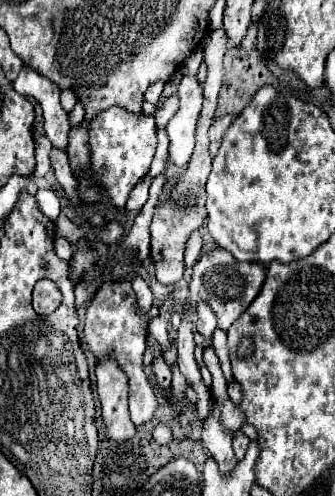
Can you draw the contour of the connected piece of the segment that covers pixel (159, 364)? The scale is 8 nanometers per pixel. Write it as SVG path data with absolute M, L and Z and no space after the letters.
M162 355L159 356L160 357L155 357L152 363L156 380L158 380L159 385L162 388L170 388L172 380L171 368L168 365L165 365L166 363L161 357Z

